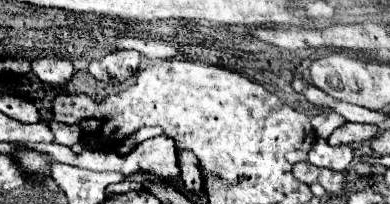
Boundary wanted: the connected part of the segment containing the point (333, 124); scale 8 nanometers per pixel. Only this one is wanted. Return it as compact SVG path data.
M324 110L324 112L318 112L318 114L312 116L312 126L316 128L316 134L324 140L330 138L334 128L340 128L344 124L346 124L346 120L340 114L332 112L332 110Z

